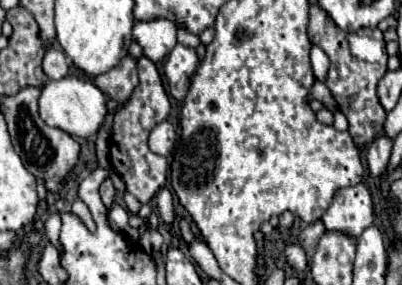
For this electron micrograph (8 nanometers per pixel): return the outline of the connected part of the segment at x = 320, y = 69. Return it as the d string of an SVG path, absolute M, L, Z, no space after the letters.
M313 46L311 48L311 64L313 64L313 74L319 82L327 80L327 70L329 70L329 58L327 54L323 54L321 48Z

